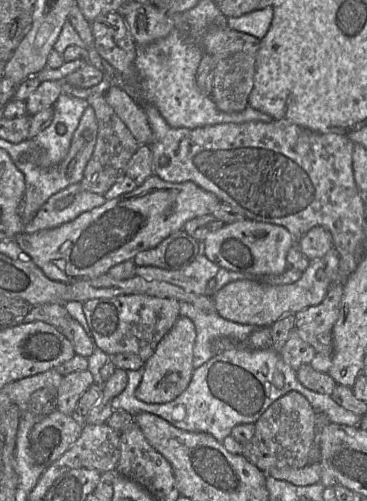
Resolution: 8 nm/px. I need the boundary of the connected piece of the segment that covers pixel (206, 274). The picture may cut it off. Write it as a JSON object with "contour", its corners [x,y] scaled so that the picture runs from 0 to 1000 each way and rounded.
{"contour":[[[548,491],[548,505],[537,509],[531,519],[515,527],[510,533],[490,539],[452,539],[422,531],[371,531],[371,549],[390,553],[401,559],[431,559],[458,563],[463,567],[480,569],[510,583],[523,583],[540,589],[564,591],[564,567],[575,557],[583,557],[591,549],[599,531],[572,521],[561,509],[553,505]]]}

